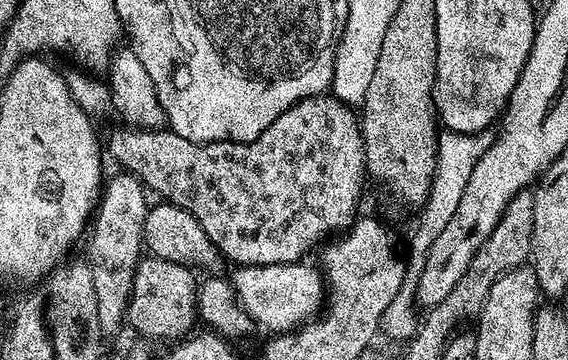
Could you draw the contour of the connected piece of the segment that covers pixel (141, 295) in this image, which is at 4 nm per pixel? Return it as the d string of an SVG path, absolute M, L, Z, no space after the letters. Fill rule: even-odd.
M154 256L140 257L135 275L131 300L127 303L125 322L147 338L179 340L196 329L197 285L188 267Z

